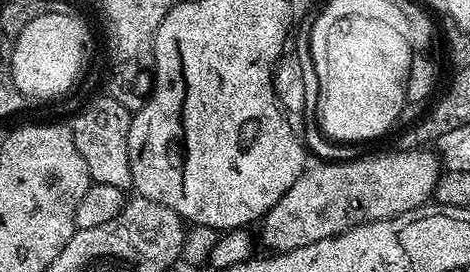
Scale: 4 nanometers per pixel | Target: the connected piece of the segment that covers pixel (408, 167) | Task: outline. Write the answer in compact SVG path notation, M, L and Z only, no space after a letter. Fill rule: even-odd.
M427 147L399 149L395 153L379 153L376 157L360 155L354 161L332 161L304 168L297 183L293 183L293 187L289 187L289 191L285 191L281 199L277 199L277 203L261 222L267 241L272 245L270 248L284 253L297 247L309 247L309 243L321 243L321 239L336 237L358 225L384 221L420 209L432 200L435 185L441 176L440 158L434 152L431 154L431 151Z

